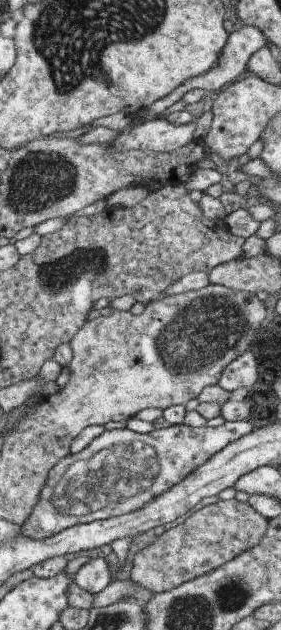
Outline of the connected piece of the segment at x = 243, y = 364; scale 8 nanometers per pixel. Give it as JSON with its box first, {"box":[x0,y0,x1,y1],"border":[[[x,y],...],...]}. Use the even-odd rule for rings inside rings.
{"box":[217,351,256,393],"border":[[[244,351],[220,370],[217,385],[230,393],[236,388],[250,388],[256,378],[256,362],[250,352]]]}

